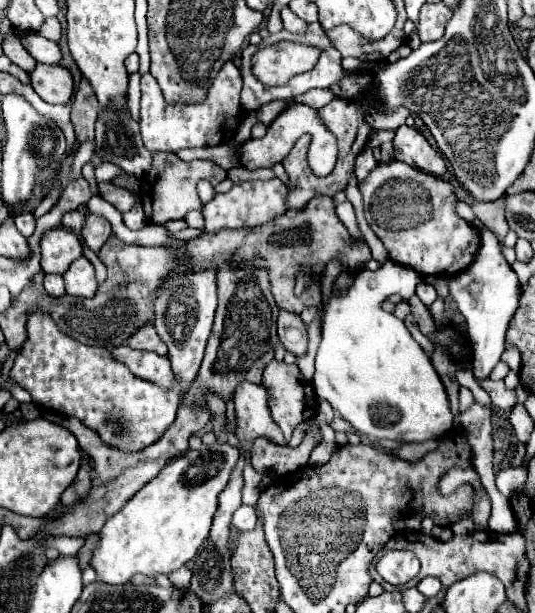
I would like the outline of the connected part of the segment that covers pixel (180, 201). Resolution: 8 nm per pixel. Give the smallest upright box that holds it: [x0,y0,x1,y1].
[142,152,226,224]

